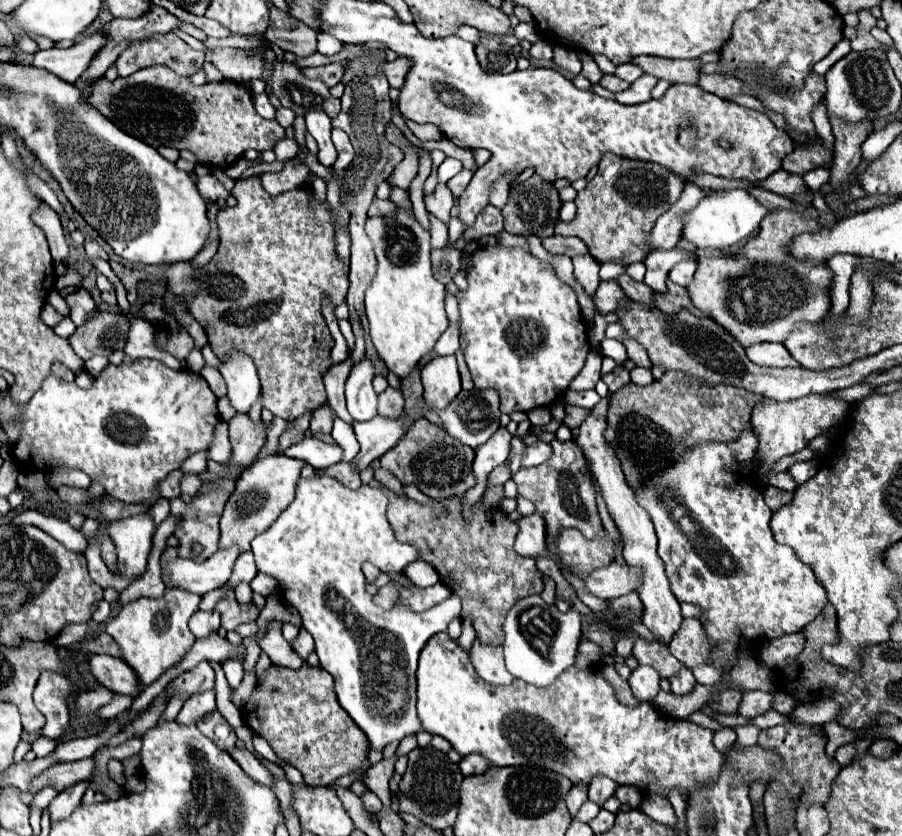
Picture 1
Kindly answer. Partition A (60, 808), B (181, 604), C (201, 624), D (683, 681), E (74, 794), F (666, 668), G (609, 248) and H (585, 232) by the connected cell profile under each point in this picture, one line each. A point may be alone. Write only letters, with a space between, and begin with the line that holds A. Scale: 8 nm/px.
A E
B
C
D
F
G H

